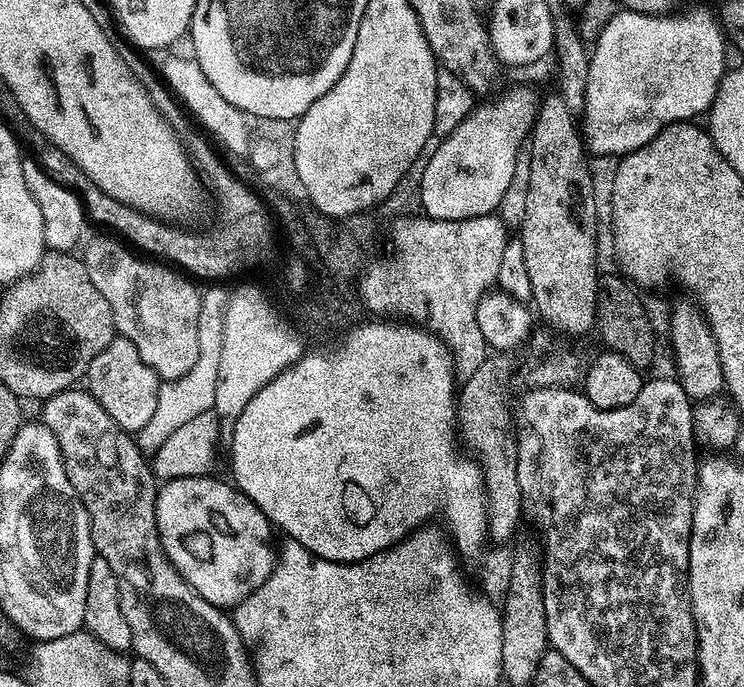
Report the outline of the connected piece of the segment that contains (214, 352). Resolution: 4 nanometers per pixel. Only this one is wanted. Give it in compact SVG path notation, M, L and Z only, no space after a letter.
M214 284L201 293L198 312L198 362L182 376L182 378L163 381L159 388L158 407L150 417L150 422L135 433L134 439L141 452L151 454L162 446L175 430L185 422L190 422L197 414L213 409L215 387L218 380L219 359L222 358L225 338L226 308L229 306L229 289L225 285Z

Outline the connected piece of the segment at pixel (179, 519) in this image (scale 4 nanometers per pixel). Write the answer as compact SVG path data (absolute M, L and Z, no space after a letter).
M212 474L183 476L163 481L156 493L156 521L164 553L168 555L178 574L182 574L184 581L196 591L197 596L206 598L206 602L210 602L215 608L231 610L247 596L254 594L254 590L258 590L258 586L262 586L266 578L270 578L278 552L274 544L272 548L274 525L266 518L263 508L259 508L227 479L215 480L214 477Z

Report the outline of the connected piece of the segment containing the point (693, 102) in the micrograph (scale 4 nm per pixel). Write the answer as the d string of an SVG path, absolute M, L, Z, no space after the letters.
M692 8L677 16L647 16L627 10L617 11L610 26L594 41L590 52L590 78L586 82L582 130L589 151L619 158L649 144L670 124L695 121L712 107L720 80L726 71L726 36L721 21L704 8Z

